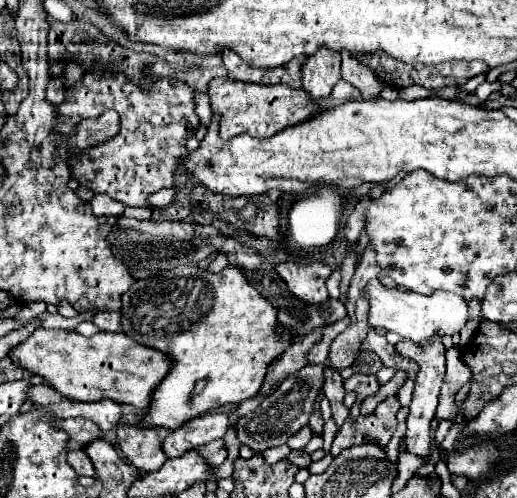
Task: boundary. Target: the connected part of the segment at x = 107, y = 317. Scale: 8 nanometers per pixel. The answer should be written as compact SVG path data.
M98 312L94 324L104 332L122 332L122 314L120 312Z

